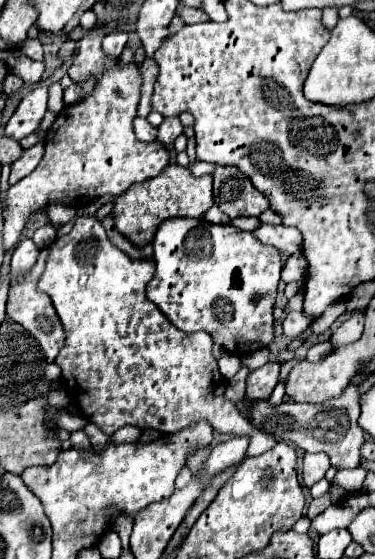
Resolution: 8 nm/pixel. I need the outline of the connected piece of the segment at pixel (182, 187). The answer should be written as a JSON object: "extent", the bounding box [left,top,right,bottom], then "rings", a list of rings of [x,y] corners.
{"extent":[112,165,212,247],"rings":[[[168,165],[162,175],[148,179],[144,183],[132,185],[126,193],[114,199],[114,211],[112,217],[116,221],[118,231],[132,241],[136,247],[144,247],[152,243],[156,229],[162,221],[174,219],[174,217],[202,217],[204,211],[212,207],[212,179],[210,175],[194,177],[188,167],[180,165]]]}

